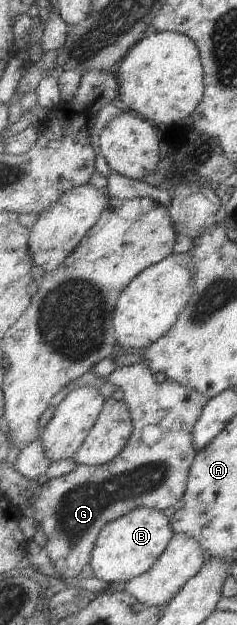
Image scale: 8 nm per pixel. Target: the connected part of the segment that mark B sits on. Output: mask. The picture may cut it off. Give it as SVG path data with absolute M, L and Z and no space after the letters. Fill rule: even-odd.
M146 507L134 509L102 529L91 559L92 570L97 578L108 584L116 582L126 585L157 565L158 559L172 543L174 534L171 519L163 511Z

